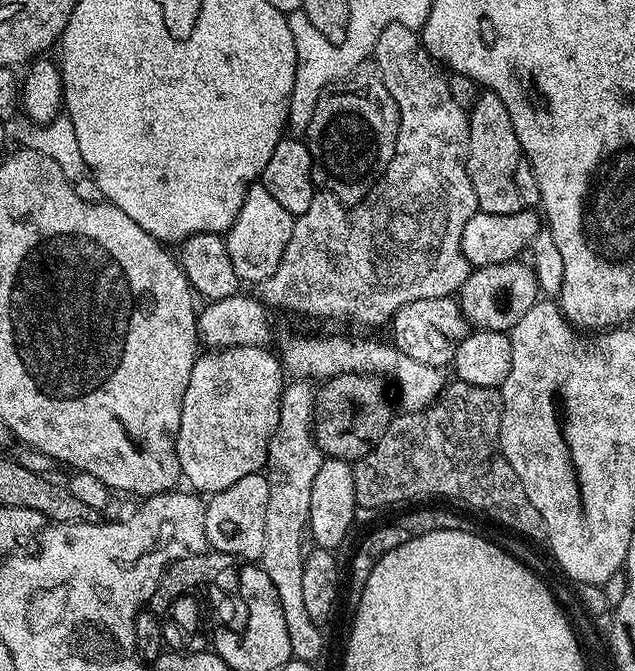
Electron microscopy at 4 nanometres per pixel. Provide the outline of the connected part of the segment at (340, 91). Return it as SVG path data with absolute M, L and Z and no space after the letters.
M353 75L332 84L318 98L314 118L306 133L312 155L312 182L317 189L334 194L345 206L359 204L394 158L400 115L398 106L379 75Z

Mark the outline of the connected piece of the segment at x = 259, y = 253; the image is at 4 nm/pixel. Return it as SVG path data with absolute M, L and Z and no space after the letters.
M257 182L249 186L246 198L242 202L242 210L238 210L238 218L234 218L232 227L226 233L230 262L234 262L234 270L241 282L245 285L259 286L266 278L270 278L270 274L274 274L274 270L278 270L278 262L282 262L282 254L290 242L293 219L294 217L270 195L270 190L266 190L263 184Z

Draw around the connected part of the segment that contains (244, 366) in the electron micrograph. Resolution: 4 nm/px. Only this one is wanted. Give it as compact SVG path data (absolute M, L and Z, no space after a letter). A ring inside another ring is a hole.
M236 346L234 348L224 348L217 350L208 350L203 354L197 355L194 362L194 370L190 370L190 386L186 386L186 394L182 398L182 418L178 426L178 438L176 439L176 453L180 463L180 475L185 481L189 480L191 487L197 493L204 494L209 490L219 490L226 486L234 486L234 482L246 478L250 474L260 472L268 462L268 447L270 438L278 426L278 414L280 413L280 399L284 393L286 383L286 369L282 363L281 357L276 356L264 346Z

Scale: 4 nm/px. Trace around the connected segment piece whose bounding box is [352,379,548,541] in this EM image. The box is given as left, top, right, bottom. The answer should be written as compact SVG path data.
M453 379L444 391L428 407L417 412L401 411L393 415L386 434L378 438L376 445L352 464L354 474L354 494L357 505L364 508L384 508L387 504L428 502L431 496L441 496L441 501L461 500L488 516L493 516L500 524L521 532L528 540L543 541L548 535L542 514L534 510L534 502L526 498L526 486L514 474L514 466L506 462L500 451L500 393L486 386L470 386L466 382Z

